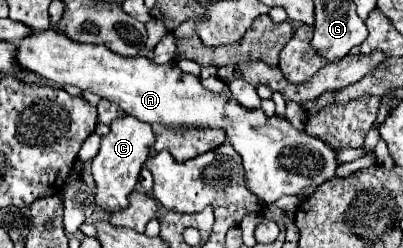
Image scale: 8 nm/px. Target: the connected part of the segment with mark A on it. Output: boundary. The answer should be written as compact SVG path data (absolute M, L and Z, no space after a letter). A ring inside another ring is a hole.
M54 28L32 32L28 38L20 40L16 46L16 62L22 64L24 70L52 80L58 86L72 84L80 90L90 90L100 98L118 104L128 116L134 116L140 122L158 122L168 128L208 126L226 130L226 140L242 156L244 176L250 192L264 204L272 204L286 194L296 196L308 184L320 186L322 182L334 178L338 168L334 150L322 140L292 128L288 120L280 120L276 116L266 118L262 110L244 110L234 98L226 100L224 96L214 96L200 84L200 78L184 74L174 62L158 66L144 56L124 58L106 46L74 42ZM310 156L318 156L322 164L312 176L302 172L302 166Z

